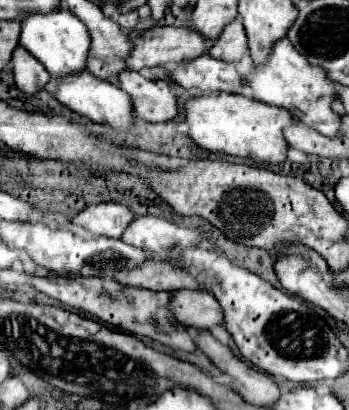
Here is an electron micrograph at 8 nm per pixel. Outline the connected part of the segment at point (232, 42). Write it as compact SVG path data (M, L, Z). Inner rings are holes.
M239 20L231 22L210 49L211 57L225 62L239 62L247 54L247 36Z

